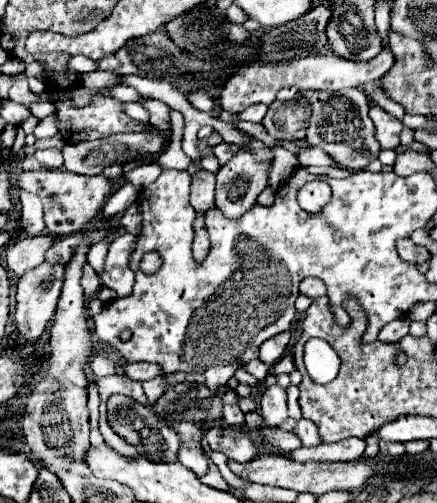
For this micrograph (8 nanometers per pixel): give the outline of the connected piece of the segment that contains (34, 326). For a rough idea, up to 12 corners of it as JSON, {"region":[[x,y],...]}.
{"region":[[40,264],[18,282],[18,344],[44,332],[64,266]]}

